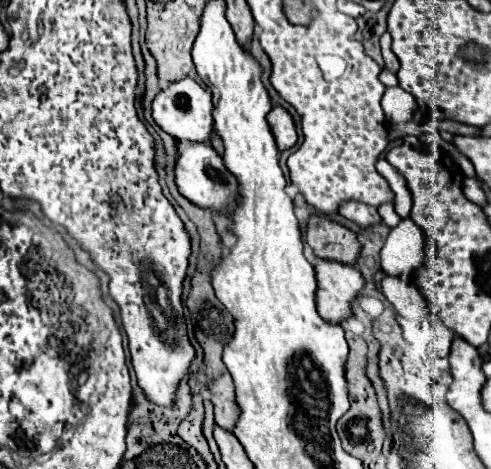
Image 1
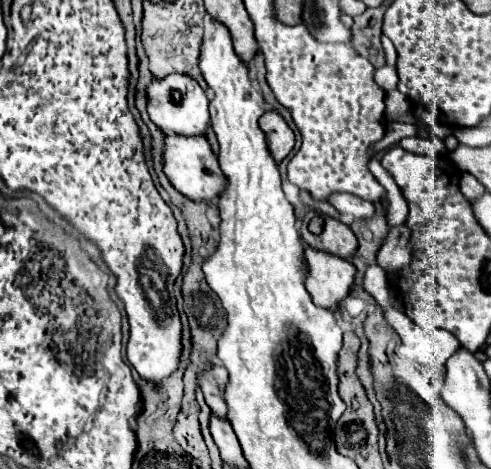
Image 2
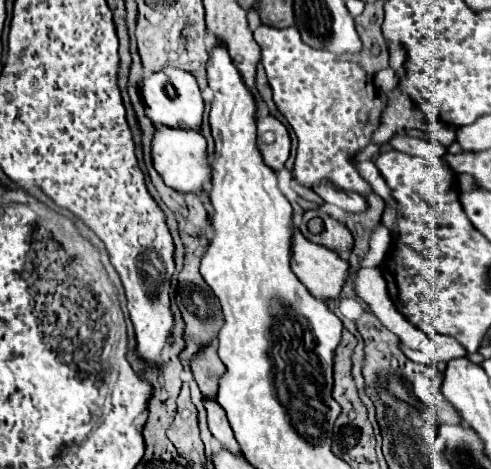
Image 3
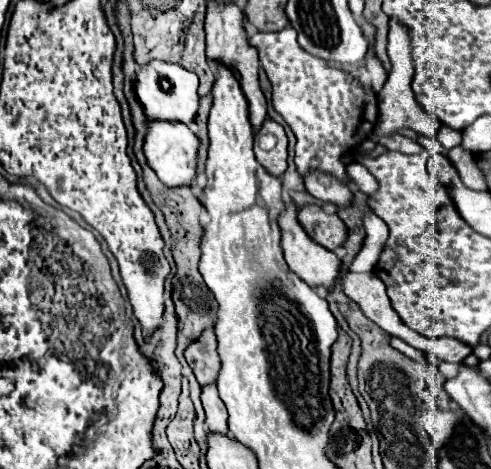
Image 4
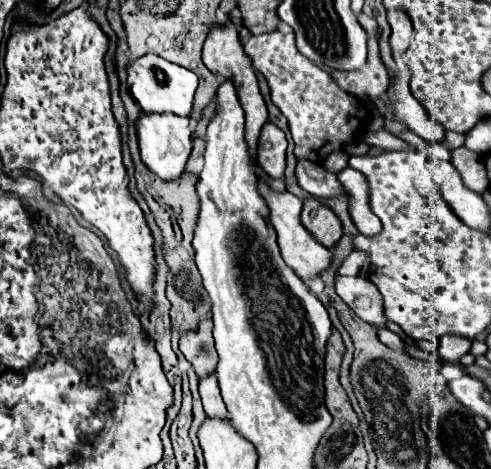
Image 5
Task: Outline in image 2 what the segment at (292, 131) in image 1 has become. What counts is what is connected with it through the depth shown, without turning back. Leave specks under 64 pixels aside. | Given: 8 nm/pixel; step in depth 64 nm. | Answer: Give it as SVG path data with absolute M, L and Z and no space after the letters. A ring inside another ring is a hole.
M266 112L260 116L260 130L266 134L268 150L272 152L272 158L276 164L280 164L290 150L294 148L294 134L290 126L284 122L284 118L278 112Z

